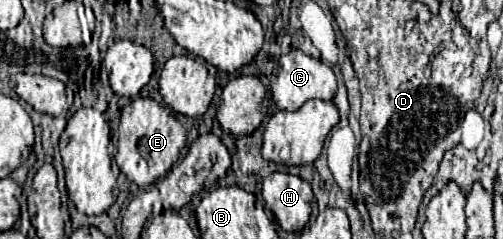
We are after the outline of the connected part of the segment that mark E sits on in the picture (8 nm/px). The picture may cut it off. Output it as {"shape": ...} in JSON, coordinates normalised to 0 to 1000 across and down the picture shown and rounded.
{"shape":[[[268,414],[241,464],[241,515],[237,515],[237,607],[229,674],[241,707],[241,724],[272,766],[276,782],[292,782],[320,749],[344,682],[356,665],[360,623],[372,590],[364,523],[344,490],[344,473],[328,448],[320,448],[304,414]]]}

